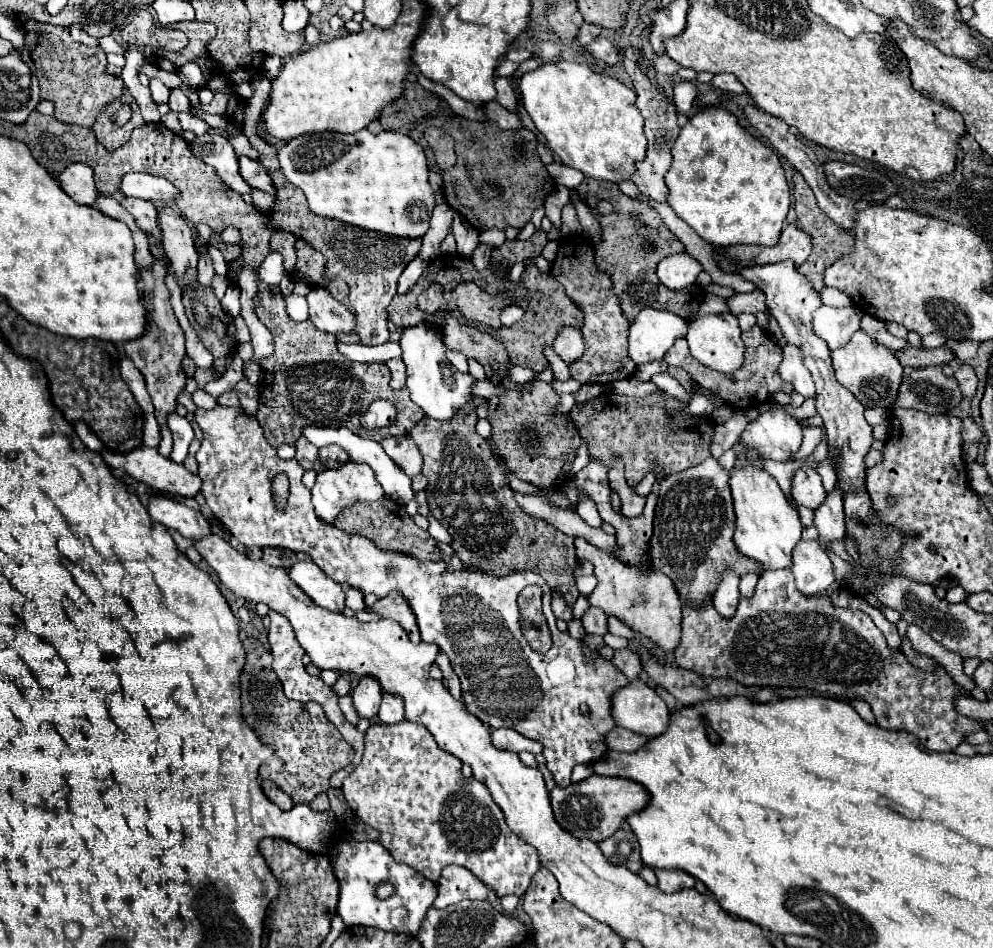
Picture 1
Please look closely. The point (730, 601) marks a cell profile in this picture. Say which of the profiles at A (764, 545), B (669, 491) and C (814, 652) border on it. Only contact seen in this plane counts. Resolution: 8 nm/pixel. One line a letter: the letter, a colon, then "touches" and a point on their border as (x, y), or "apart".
A: apart
B: touches (721, 580)
C: touches (721, 614)

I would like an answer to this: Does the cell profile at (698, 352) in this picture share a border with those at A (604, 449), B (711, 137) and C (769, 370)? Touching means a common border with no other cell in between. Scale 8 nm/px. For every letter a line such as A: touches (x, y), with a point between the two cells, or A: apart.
A: apart
B: apart
C: touches (709, 366)

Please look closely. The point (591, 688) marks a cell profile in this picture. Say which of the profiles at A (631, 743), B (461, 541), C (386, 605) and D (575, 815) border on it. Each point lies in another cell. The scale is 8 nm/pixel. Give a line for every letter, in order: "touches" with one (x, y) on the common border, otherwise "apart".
A: touches (605, 736)
B: touches (520, 570)
C: touches (408, 606)
D: touches (564, 786)

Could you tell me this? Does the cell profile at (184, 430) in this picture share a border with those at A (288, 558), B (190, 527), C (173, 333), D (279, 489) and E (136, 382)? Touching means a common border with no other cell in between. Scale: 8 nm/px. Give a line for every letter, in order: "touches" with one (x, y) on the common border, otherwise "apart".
A: apart
B: apart
C: touches (167, 418)
D: apart
E: apart

